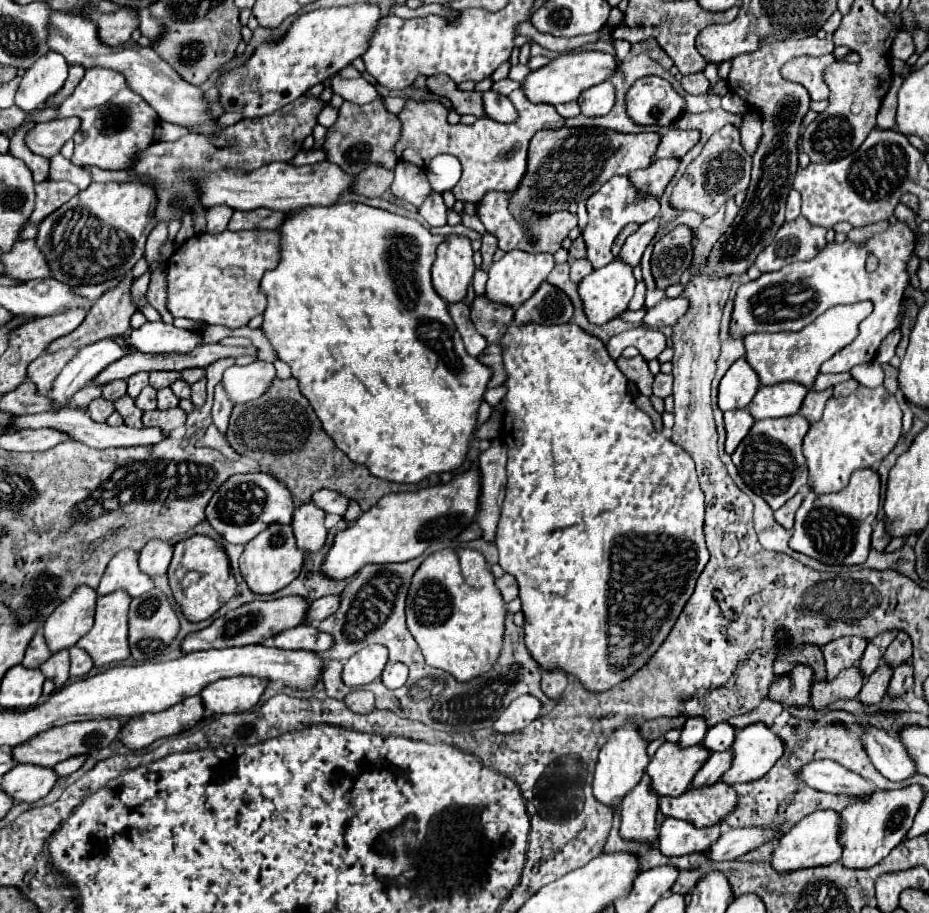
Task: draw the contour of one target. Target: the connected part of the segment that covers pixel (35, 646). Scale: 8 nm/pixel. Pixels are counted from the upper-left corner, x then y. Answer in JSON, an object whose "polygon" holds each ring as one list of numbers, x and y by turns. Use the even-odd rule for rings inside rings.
{"polygon":[[39,628,33,636,33,640,29,642,27,650,25,650,25,658,23,658,23,666,27,668,39,668,47,658,51,656,47,644,45,644,45,638,43,638,43,630]]}

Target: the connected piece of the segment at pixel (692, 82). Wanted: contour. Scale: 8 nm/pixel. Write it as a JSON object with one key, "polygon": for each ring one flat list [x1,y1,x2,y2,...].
{"polygon":[[703,72,683,76,681,86,683,86,683,90,685,90,687,94,707,94,707,92,709,92,709,80,705,78]]}

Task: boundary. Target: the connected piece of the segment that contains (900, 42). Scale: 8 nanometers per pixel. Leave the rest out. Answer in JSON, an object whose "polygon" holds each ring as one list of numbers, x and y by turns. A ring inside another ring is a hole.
{"polygon":[[901,30,897,32,895,40,893,40,893,46,891,46,891,56,895,58,901,58,901,60,907,60,911,54,913,54,913,38,909,32]]}

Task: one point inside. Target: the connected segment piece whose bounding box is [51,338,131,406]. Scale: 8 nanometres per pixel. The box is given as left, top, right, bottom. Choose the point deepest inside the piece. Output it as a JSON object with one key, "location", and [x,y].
{"location":[92,359]}

